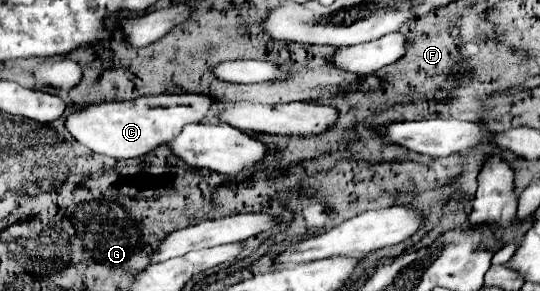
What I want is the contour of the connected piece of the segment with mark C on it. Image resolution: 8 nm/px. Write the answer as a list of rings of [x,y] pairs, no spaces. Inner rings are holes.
[[[187,93],[187,95],[153,95],[153,97],[139,97],[133,101],[121,103],[99,103],[87,105],[75,115],[67,117],[67,131],[87,149],[115,157],[141,157],[159,145],[169,143],[175,139],[179,131],[189,123],[203,123],[209,109],[213,105],[213,97],[203,93]]]

